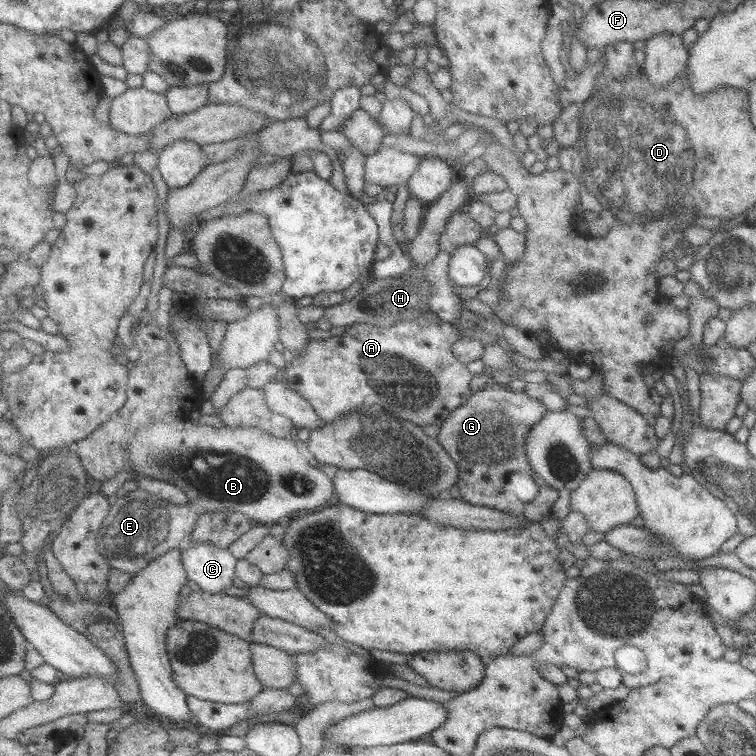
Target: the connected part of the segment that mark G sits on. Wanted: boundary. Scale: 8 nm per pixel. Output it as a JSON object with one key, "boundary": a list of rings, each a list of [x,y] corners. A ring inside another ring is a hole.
{"boundary":[[[492,382],[486,390],[480,391],[466,405],[460,406],[440,427],[437,438],[443,448],[456,460],[461,468],[461,499],[477,504],[507,511],[515,516],[524,516],[531,521],[540,521],[550,514],[551,506],[557,501],[559,492],[547,485],[545,479],[531,466],[526,453],[526,440],[531,430],[543,420],[547,408],[539,399],[521,391],[507,390],[507,384]],[[512,472],[530,474],[539,484],[540,492],[536,500],[527,504],[508,503],[505,496],[505,480]]]}

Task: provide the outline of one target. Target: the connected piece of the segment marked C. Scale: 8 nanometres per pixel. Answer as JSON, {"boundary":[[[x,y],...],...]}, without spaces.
{"boundary":[[[209,541],[195,543],[182,552],[182,563],[190,580],[212,593],[223,593],[233,584],[238,562],[231,550]]]}

